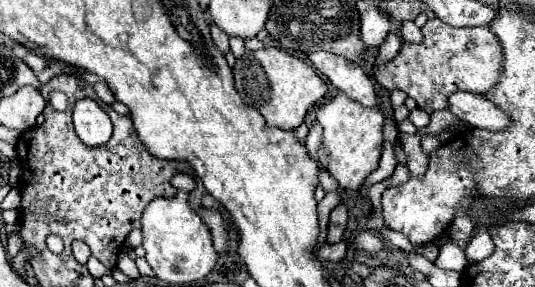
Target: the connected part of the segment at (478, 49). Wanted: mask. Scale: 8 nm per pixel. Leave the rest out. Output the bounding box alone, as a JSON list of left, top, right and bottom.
[376,18,504,114]

